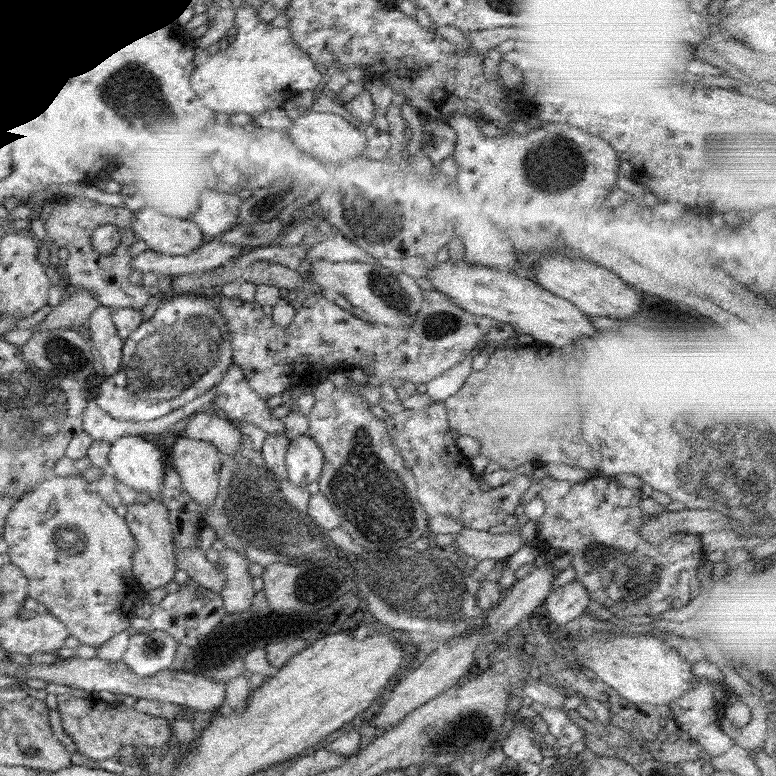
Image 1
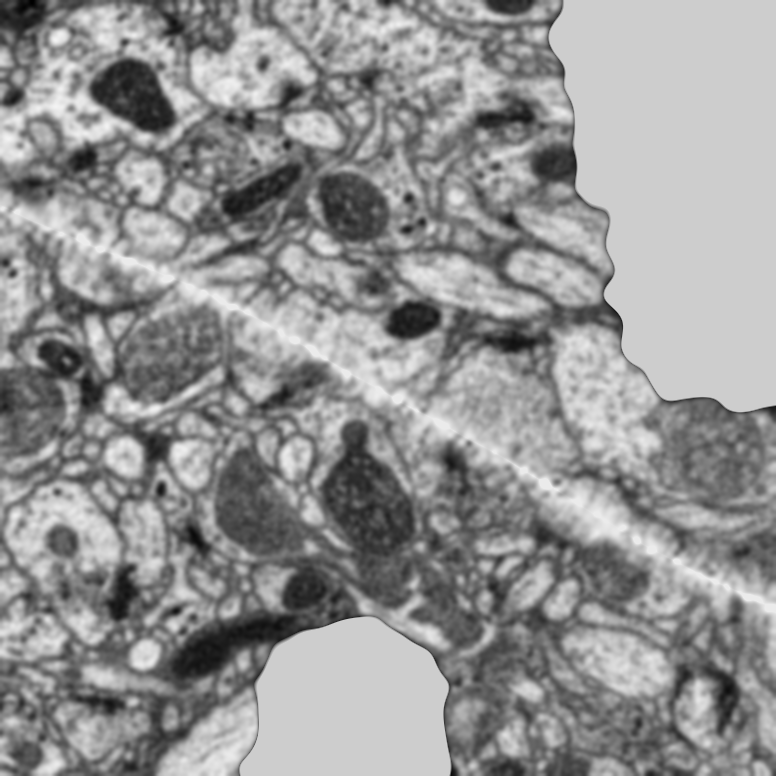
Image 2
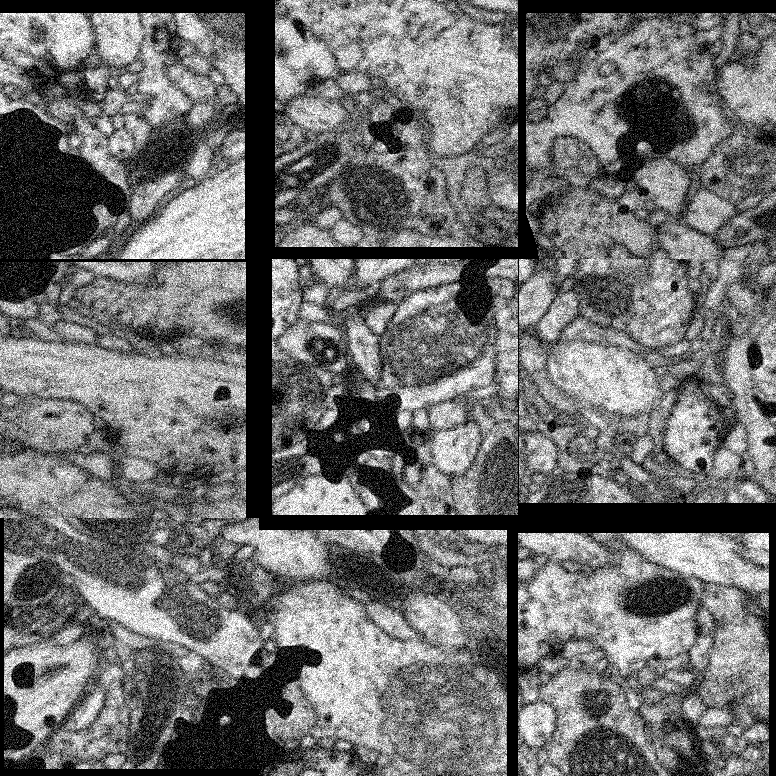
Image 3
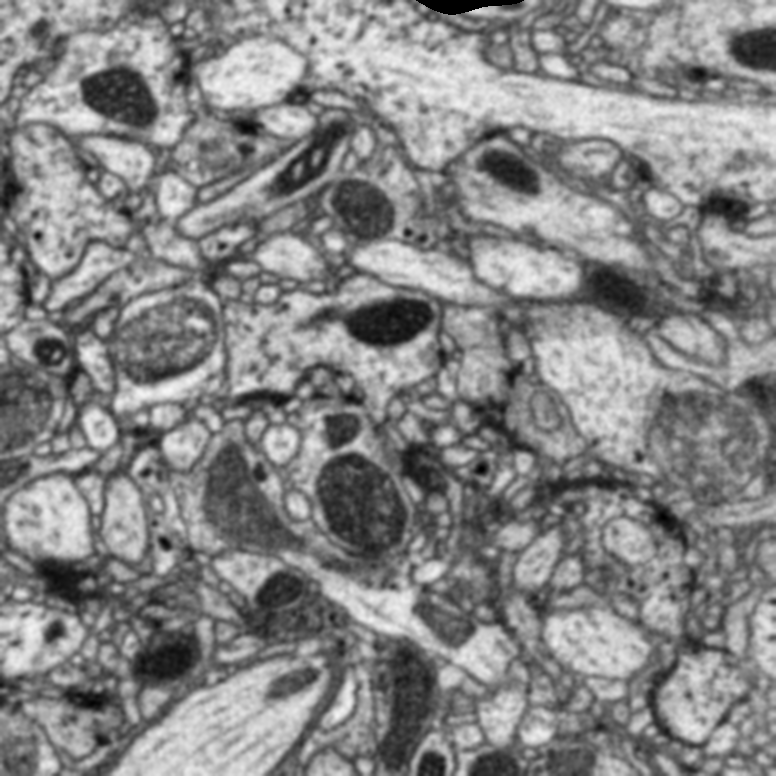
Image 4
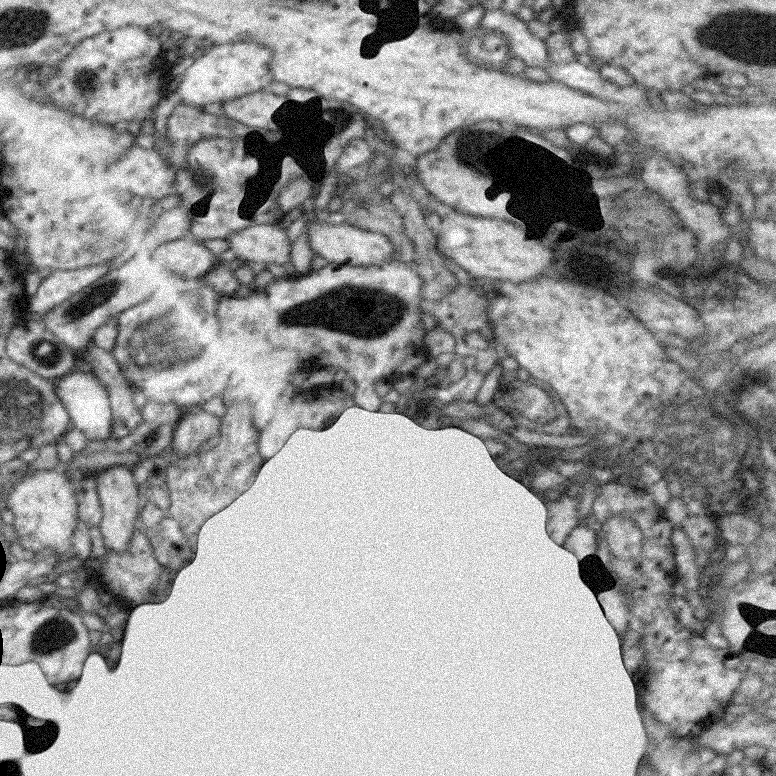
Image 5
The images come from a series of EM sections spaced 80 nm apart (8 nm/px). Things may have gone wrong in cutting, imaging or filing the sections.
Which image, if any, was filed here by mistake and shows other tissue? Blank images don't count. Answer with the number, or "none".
none

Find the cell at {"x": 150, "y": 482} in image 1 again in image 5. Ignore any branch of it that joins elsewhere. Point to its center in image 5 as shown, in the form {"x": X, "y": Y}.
{"x": 82, "y": 397}

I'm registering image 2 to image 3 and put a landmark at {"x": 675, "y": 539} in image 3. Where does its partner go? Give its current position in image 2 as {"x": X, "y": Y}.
{"x": 416, "y": 262}

